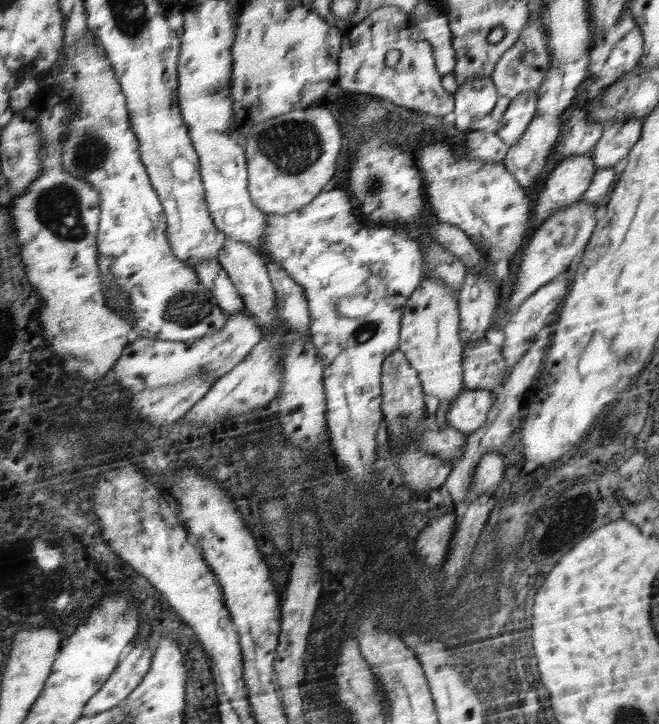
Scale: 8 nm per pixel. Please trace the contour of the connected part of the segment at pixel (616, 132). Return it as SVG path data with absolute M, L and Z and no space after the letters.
M618 119L615 123L606 123L603 135L591 150L597 170L614 166L628 156L628 150L635 146L640 138L640 122L636 119Z

